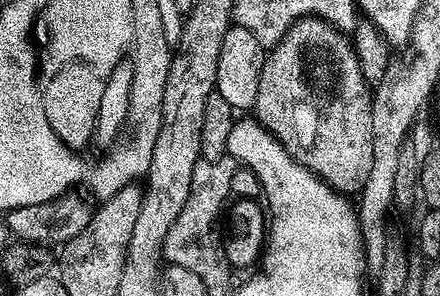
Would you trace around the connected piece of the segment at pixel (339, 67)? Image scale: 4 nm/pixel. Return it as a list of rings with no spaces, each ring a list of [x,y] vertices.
[[[302,18],[263,59],[261,85],[253,117],[309,172],[336,194],[355,196],[365,188],[373,165],[373,116],[369,84],[364,81],[354,47],[342,33],[319,18]]]

